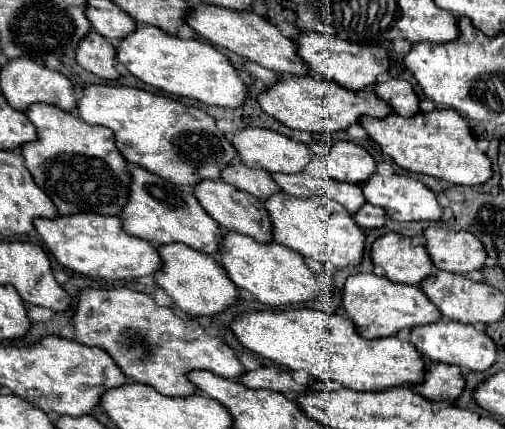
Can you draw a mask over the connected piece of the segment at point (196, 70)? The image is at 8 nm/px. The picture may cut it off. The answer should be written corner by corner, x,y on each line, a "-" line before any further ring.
137,23
135,31
119,41
117,59
143,83
171,95
197,99
207,105
235,109
245,101
245,83
229,59
211,43
199,39
181,39
153,25

